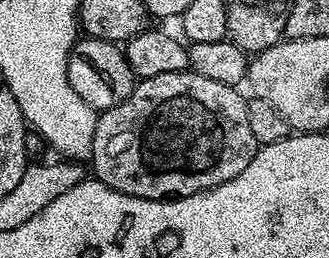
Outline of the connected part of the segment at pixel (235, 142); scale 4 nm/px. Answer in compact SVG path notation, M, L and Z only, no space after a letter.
M190 69L181 72L165 72L161 76L153 76L136 81L133 92L123 102L119 102L113 108L102 111L96 120L96 131L93 132L92 152L89 157L89 165L95 169L94 177L104 182L109 188L113 188L122 194L137 196L138 198L162 198L164 200L174 196L184 198L190 194L196 194L202 190L212 190L214 186L225 184L233 180L245 168L249 168L249 160L258 152L261 143L253 136L249 124L249 112L247 111L248 99L239 95L240 91L233 86L226 86L217 80L209 80L209 76L201 76Z

